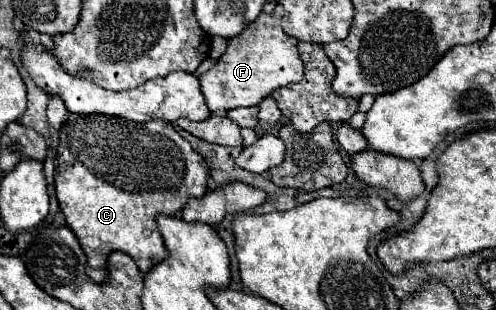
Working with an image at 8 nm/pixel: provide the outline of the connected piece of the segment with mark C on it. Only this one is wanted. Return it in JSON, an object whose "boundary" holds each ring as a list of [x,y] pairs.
{"boundary":[[[68,115],[68,119],[62,123],[60,127],[60,141],[58,141],[58,155],[56,155],[56,177],[54,177],[54,187],[56,187],[56,199],[58,199],[58,205],[60,205],[60,211],[64,213],[66,217],[66,223],[70,225],[70,229],[74,229],[86,257],[88,257],[88,265],[86,265],[86,275],[94,281],[94,283],[102,283],[106,281],[108,273],[106,273],[106,257],[112,253],[112,251],[122,251],[122,253],[128,253],[134,263],[140,267],[142,273],[148,273],[150,267],[154,267],[158,261],[162,261],[166,257],[166,247],[162,243],[162,237],[158,233],[158,227],[156,227],[156,215],[158,213],[164,213],[164,215],[176,215],[188,199],[192,197],[202,197],[206,193],[206,179],[208,179],[208,169],[206,169],[206,161],[190,147],[190,143],[172,127],[172,123],[166,123],[166,121],[146,121],[142,125],[134,123],[134,121],[126,121],[122,117],[110,117],[110,115]]]}

